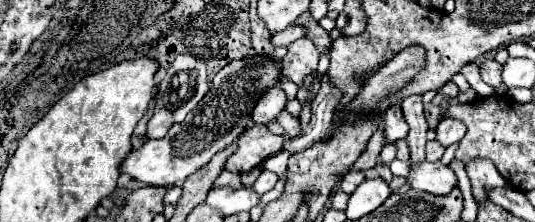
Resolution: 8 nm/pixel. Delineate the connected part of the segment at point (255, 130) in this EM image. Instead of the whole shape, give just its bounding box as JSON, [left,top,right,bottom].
[225,123,283,173]

